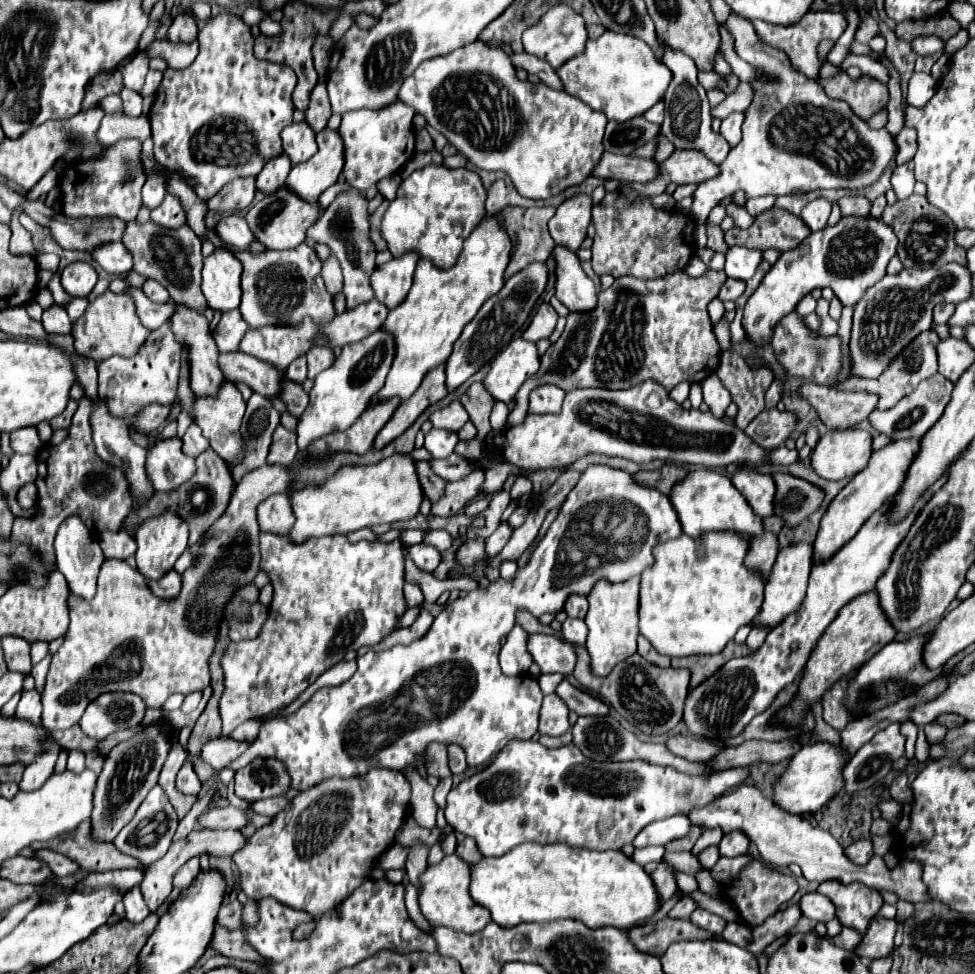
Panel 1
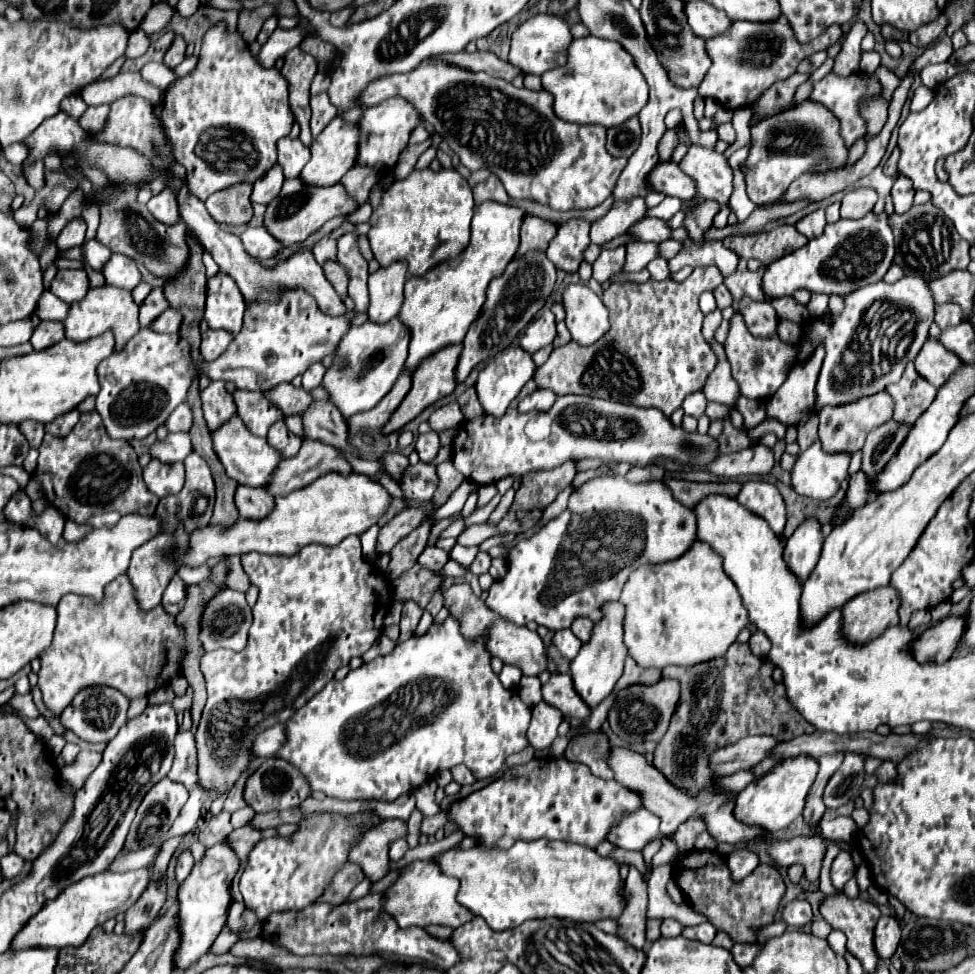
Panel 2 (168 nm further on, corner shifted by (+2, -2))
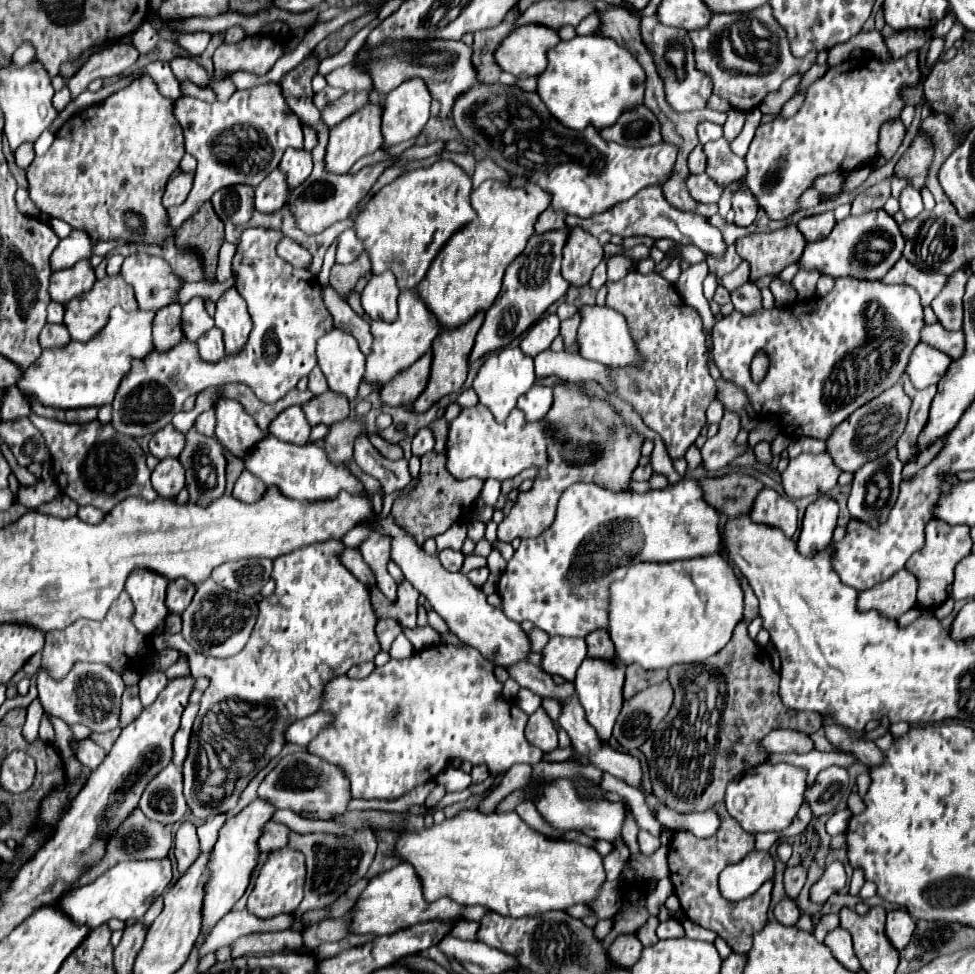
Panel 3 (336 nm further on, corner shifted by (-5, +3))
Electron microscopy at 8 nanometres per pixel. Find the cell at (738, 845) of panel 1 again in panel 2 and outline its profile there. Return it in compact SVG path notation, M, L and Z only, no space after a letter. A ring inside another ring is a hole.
M737 849L727 855L727 865L731 869L733 883L739 883L759 865L759 857L753 849Z

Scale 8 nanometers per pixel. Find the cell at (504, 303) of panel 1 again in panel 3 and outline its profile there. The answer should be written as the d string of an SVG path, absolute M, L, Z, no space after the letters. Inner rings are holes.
M568 230L534 234L528 240L524 252L506 268L506 274L502 280L502 290L500 290L496 302L492 304L492 308L486 312L484 324L478 330L478 336L476 336L472 354L470 354L470 362L510 344L518 334L526 332L546 312L546 308L552 302L560 300L566 294L570 284L566 284L566 280L560 274L562 246L566 242L566 234L568 234ZM518 318L522 318L522 324L518 322Z

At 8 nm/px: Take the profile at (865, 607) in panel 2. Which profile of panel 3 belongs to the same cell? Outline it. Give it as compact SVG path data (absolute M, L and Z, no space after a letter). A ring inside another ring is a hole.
M908 570L896 572L886 582L860 592L858 610L860 612L876 610L886 618L896 620L906 610L916 606L916 588L918 588L918 582Z

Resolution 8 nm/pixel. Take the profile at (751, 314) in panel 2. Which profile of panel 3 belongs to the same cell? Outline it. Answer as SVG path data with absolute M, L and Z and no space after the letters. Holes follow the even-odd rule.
M746 282L744 286L736 288L732 292L732 304L738 312L742 314L754 314L762 310L762 296L760 296L760 288L754 282Z

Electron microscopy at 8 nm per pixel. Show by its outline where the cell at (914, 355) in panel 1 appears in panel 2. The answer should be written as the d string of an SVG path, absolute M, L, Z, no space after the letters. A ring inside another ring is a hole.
M913 363L907 365L903 377L885 389L895 399L895 421L899 425L913 427L915 419L931 405L937 395L933 385L927 385L913 369Z

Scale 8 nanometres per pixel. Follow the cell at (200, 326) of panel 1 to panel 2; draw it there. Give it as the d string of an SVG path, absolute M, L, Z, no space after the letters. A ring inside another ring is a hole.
M223 381L209 383L209 387L201 391L201 401L203 401L203 415L211 433L237 413L233 397L231 393L225 391Z

